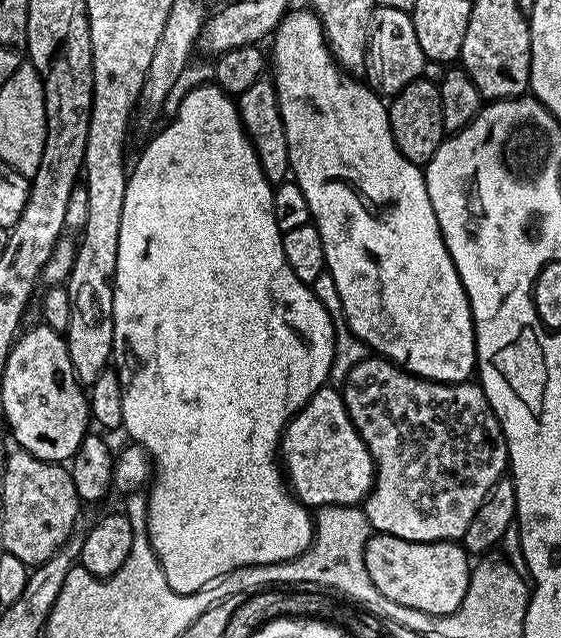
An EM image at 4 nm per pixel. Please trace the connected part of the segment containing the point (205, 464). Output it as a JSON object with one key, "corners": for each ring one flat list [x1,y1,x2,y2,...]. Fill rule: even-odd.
{"corners":[[215,85,196,87,190,90,186,97,183,98,176,115,171,116,167,122,168,124,149,141,148,148,140,155,140,160,133,167,131,164,128,184,126,185,126,201,122,201,122,229,118,229,118,265,116,266,116,288,114,289,114,345,112,346,112,359,114,360,115,370,120,372,123,430,125,432,128,431,129,437,132,438,129,440,133,444,144,448,144,452,147,453,151,466,154,468,154,474,150,479,152,491,149,490,147,492,150,545,162,565,162,573,166,573,166,581,170,585,170,589,174,589,183,595,193,595,195,591,205,590,211,587,213,583,227,577,234,569,253,567,263,563,286,563,298,558,299,555,303,555,311,545,314,530,313,516,310,514,309,508,305,507,292,494,286,482,286,476,282,470,282,463,278,458,278,452,280,441,284,437,284,428,288,426,288,422,304,408,310,401,310,397,314,397,314,393,318,388,325,386,329,382,328,374,332,371,332,362,337,362,338,359,336,354,337,327,332,323,330,313,326,313,322,301,318,301,315,290,309,284,298,281,298,277,294,277,294,269,290,269,290,265,286,265,286,253,282,253,284,236,278,229,278,221,274,221,274,201,272,200,274,187,265,177,262,165,256,156,256,151,252,147,251,141,248,140,247,133,244,132,244,126,240,120,240,110,236,107,236,99,233,96,227,95,221,87]]}

